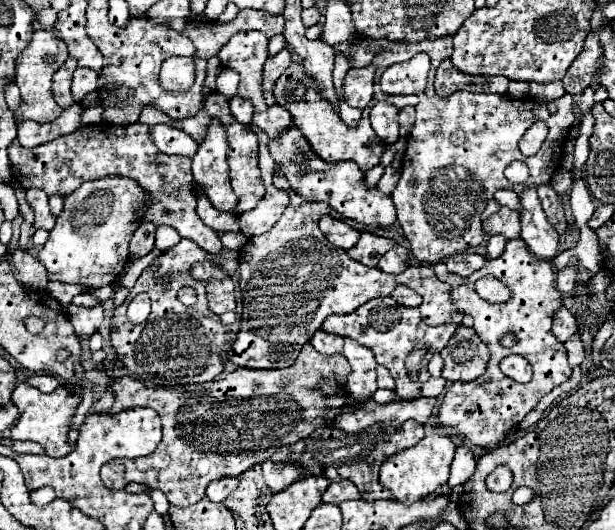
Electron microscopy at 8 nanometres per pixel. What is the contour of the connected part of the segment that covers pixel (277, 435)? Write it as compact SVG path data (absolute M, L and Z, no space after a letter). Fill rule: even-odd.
M309 343L297 361L285 369L235 369L219 375L207 385L187 385L185 389L153 389L133 377L113 381L115 403L111 415L131 407L151 407L163 421L163 439L155 453L141 459L111 459L101 467L101 479L111 489L123 489L135 481L165 493L173 505L193 505L205 497L205 487L221 477L235 477L255 463L267 461L279 447L309 437L319 427L335 427L345 433L359 433L375 423L387 425L383 437L393 437L407 419L423 423L435 413L435 397L403 399L379 405L371 397L353 401L347 393L351 365L345 355L323 357ZM333 379L337 391L323 395L319 383Z

